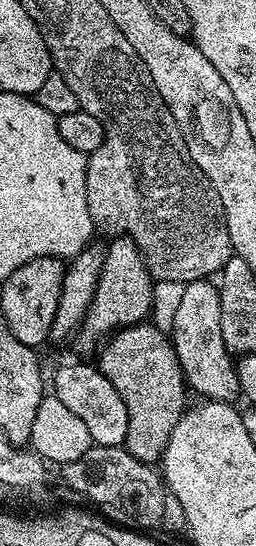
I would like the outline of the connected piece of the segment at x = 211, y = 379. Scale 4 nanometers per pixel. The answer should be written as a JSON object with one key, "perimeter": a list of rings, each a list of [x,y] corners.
{"perimeter":[[[200,279],[184,284],[184,297],[175,310],[169,336],[177,351],[185,380],[194,392],[196,389],[200,393],[200,398],[231,403],[236,400],[235,396],[240,396],[236,362],[221,335],[219,290],[210,280]]]}

